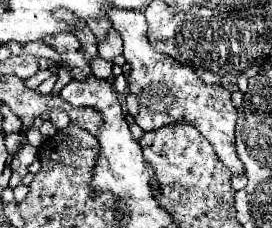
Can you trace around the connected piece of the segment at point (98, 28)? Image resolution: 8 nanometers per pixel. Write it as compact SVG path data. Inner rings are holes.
M90 18L90 20L88 20L88 26L90 26L90 30L94 32L94 36L96 36L98 40L106 38L106 32L110 30L110 22L108 22L106 18Z

